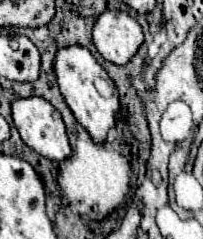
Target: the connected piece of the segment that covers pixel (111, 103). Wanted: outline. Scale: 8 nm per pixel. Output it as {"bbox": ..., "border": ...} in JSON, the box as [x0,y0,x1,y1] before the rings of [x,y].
{"bbox":[55,46,119,144],"border":[[[69,46],[59,50],[55,58],[55,74],[61,94],[77,122],[89,132],[95,144],[103,144],[107,140],[107,132],[115,126],[119,112],[119,94],[113,80],[99,66],[95,56],[83,46]]]}

